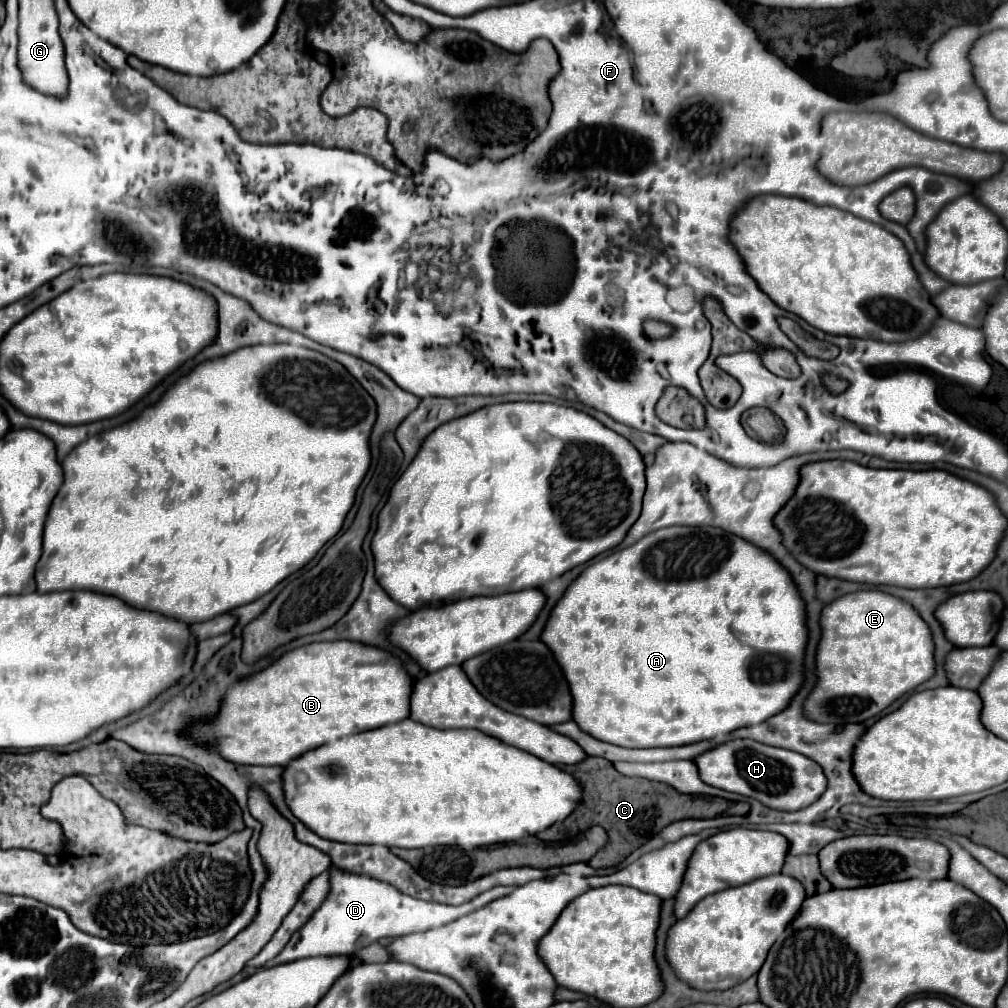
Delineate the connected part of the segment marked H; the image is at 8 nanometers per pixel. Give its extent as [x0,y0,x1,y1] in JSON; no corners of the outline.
[694,739,826,811]

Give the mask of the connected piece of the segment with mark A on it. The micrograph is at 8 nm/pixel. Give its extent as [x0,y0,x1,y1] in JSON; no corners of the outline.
[542,527,808,747]

